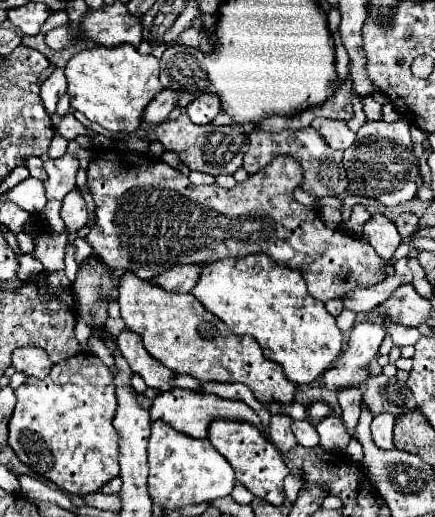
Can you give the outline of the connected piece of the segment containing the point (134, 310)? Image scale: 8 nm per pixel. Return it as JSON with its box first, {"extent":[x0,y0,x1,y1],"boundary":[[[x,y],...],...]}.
{"extent":[120,273,296,403],"boundary":[[[124,273],[122,281],[120,281],[120,315],[126,323],[126,329],[140,335],[142,343],[146,347],[146,351],[158,359],[160,363],[164,363],[168,369],[178,371],[180,375],[190,375],[202,383],[244,383],[252,389],[254,397],[260,403],[294,403],[294,393],[296,393],[296,385],[292,381],[286,379],[282,367],[270,359],[266,359],[262,355],[262,349],[258,347],[258,343],[254,341],[252,335],[234,335],[218,317],[214,317],[212,313],[208,313],[202,303],[198,303],[198,299],[194,299],[194,295],[180,295],[180,293],[168,293],[148,281],[138,279],[134,273]]]}

